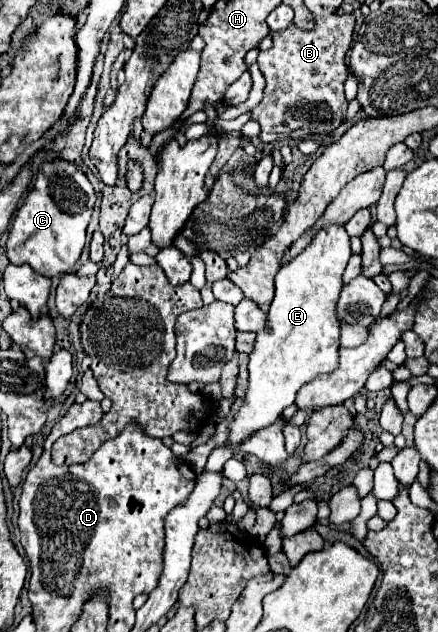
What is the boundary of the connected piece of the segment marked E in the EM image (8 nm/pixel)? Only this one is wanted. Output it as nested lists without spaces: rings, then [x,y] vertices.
[[[324,225],[312,239],[312,245],[308,245],[298,257],[288,261],[276,275],[276,297],[268,311],[268,321],[264,331],[256,333],[256,345],[250,353],[250,385],[244,397],[244,407],[236,415],[234,423],[230,425],[228,441],[238,443],[244,441],[250,433],[268,427],[274,423],[282,411],[288,405],[294,405],[294,397],[298,389],[326,373],[334,373],[338,369],[338,349],[340,349],[340,323],[336,317],[336,301],[342,289],[342,273],[348,265],[352,251],[350,251],[350,237],[344,229],[344,225]]]

